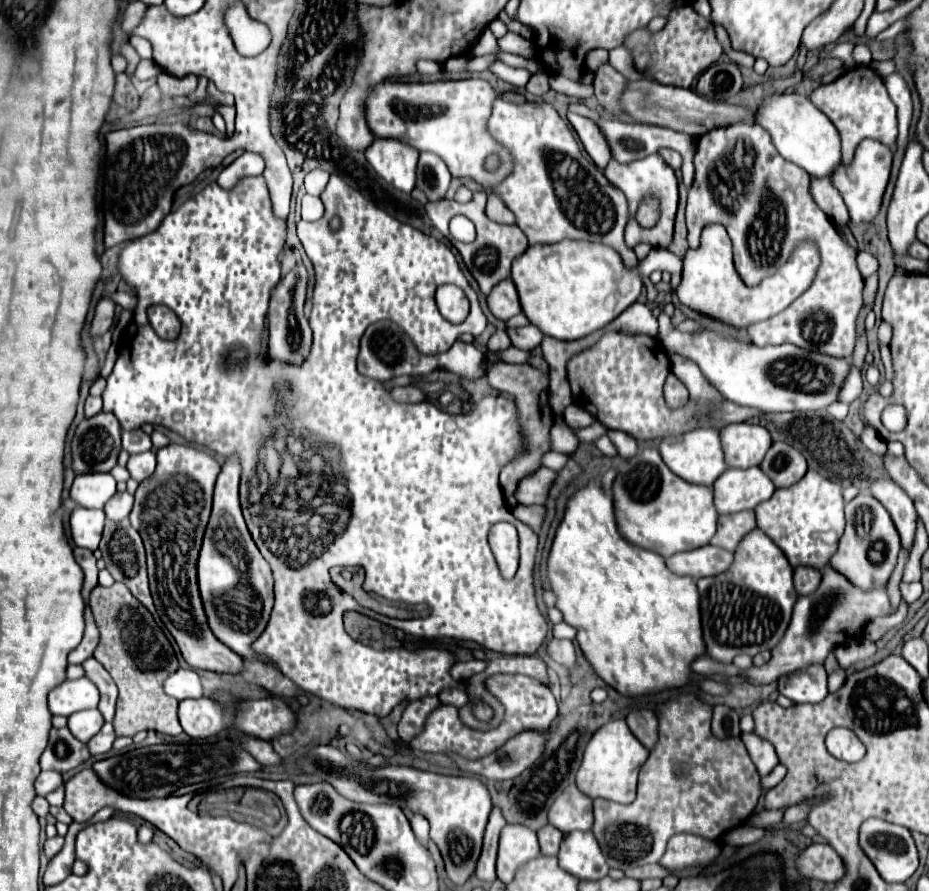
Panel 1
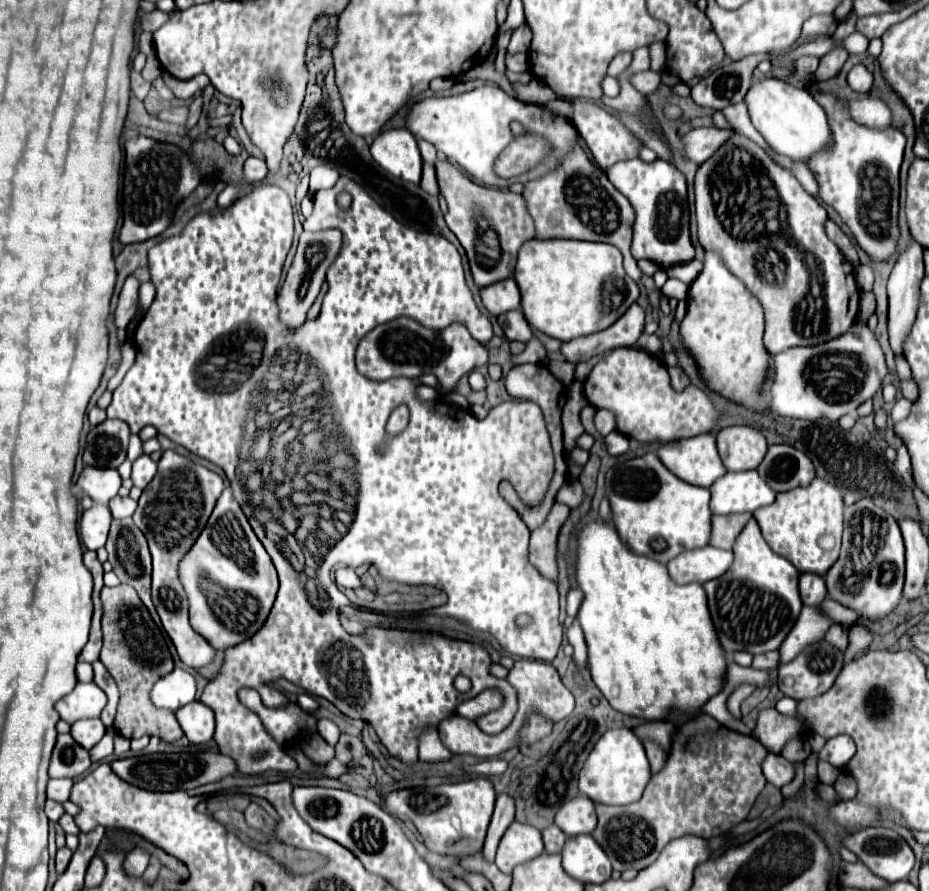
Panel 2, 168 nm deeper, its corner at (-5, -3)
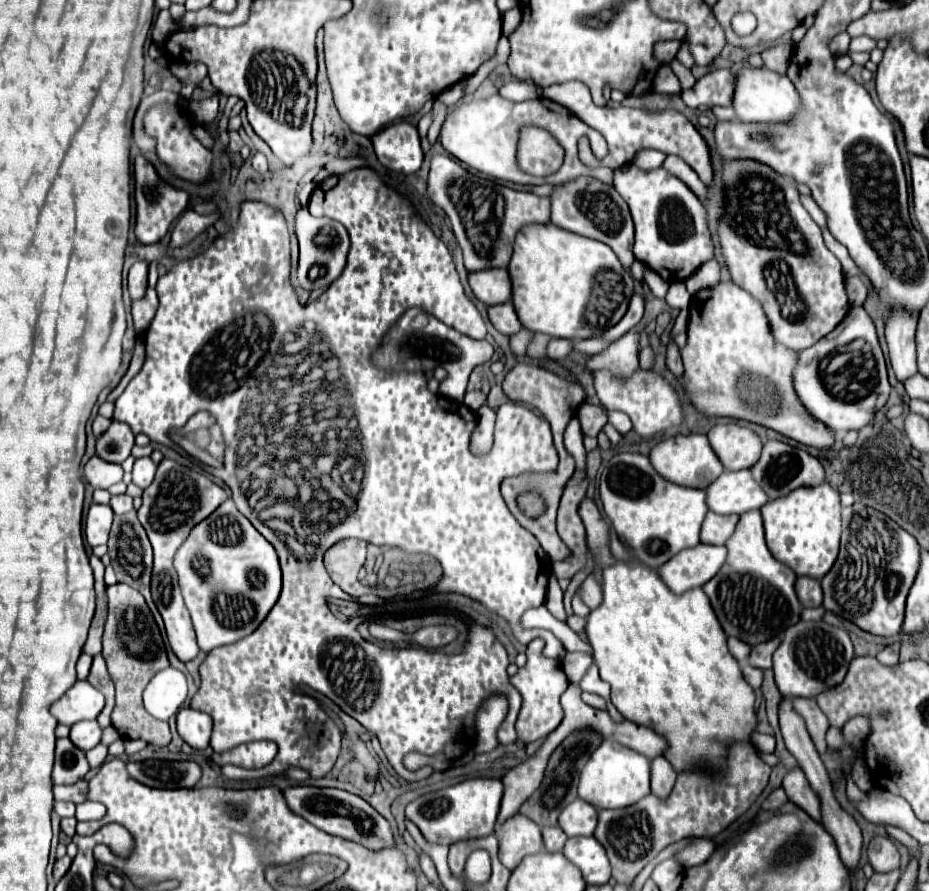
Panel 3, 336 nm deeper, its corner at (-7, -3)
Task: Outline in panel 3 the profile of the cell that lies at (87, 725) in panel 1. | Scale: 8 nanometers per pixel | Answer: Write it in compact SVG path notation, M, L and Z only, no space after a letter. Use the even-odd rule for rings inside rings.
M79 721L71 727L69 739L81 751L89 751L91 747L95 747L101 741L101 727L97 721Z

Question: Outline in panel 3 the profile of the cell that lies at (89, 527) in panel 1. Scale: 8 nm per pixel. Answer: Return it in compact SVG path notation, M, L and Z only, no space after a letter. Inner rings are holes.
M93 503L89 507L87 519L85 519L85 537L91 547L107 543L111 521L113 521L113 509L109 505Z

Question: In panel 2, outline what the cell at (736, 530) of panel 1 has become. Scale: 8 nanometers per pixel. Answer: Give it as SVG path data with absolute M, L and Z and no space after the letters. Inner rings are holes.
M739 513L739 515L713 515L711 519L711 527L713 527L713 535L709 545L717 547L717 549L733 549L735 539L739 537L741 529L747 525L747 521L751 519L751 513Z

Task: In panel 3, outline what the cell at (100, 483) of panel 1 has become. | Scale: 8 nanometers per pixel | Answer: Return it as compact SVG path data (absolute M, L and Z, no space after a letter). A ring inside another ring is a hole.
M93 455L85 465L85 477L87 477L89 485L95 489L109 489L111 485L115 485L123 479L123 469L121 469L121 465L103 461L101 457Z

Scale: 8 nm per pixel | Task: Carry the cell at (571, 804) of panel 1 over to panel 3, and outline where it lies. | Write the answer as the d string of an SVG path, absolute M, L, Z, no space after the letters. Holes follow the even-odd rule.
M575 799L559 815L559 827L565 831L567 837L593 835L595 825L597 825L597 811L583 799Z

